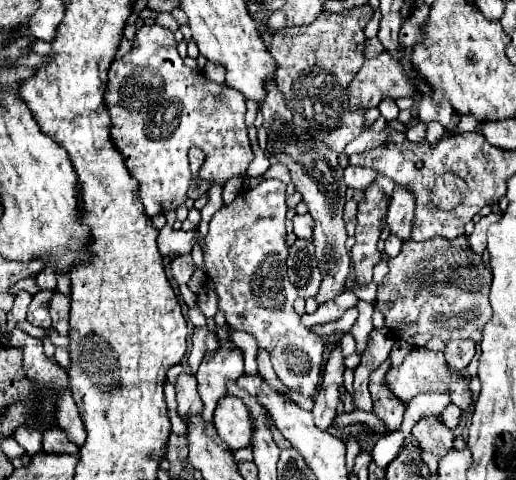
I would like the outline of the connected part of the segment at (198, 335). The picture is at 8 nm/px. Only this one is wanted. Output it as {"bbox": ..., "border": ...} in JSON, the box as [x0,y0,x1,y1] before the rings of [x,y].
{"bbox":[189,327,219,373],"border":[[[205,327],[195,329],[193,337],[191,337],[191,353],[189,353],[189,367],[193,369],[193,373],[197,371],[205,351],[215,351],[219,345],[215,341],[215,333],[207,331]]]}

